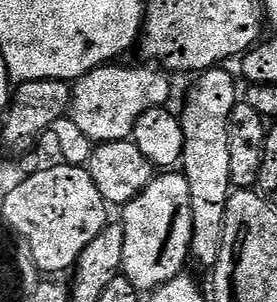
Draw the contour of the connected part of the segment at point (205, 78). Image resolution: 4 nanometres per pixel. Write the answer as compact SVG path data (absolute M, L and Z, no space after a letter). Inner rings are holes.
M224 67L210 68L200 73L193 84L189 97L185 100L185 109L179 112L185 148L182 150L180 171L191 186L191 218L193 219L193 237L191 253L194 261L211 270L217 265L219 254L223 250L223 234L227 218L227 202L231 195L231 149L227 147L229 115L239 102L239 88Z

